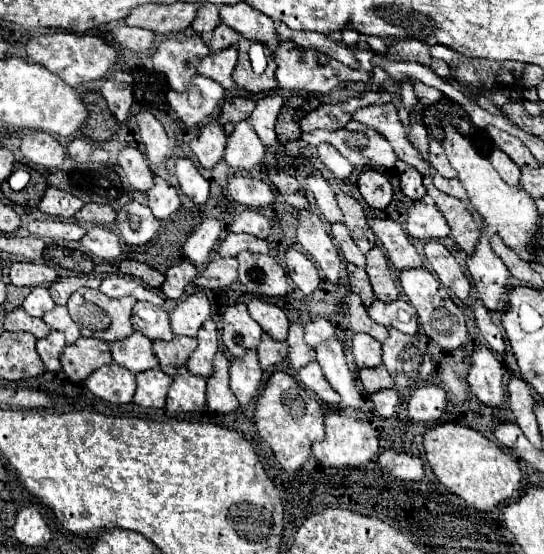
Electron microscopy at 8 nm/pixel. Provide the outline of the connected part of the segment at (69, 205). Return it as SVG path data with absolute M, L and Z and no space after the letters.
M48 187L48 191L44 193L38 209L46 215L52 215L52 217L60 217L60 219L70 219L74 217L74 213L84 205L84 201L80 201L80 197L68 193L68 191L62 191L62 189L54 189L54 187Z

